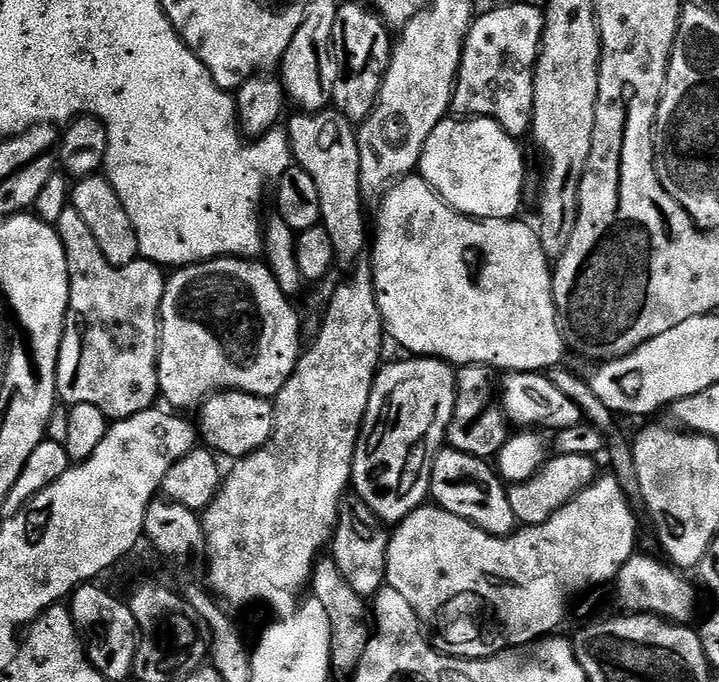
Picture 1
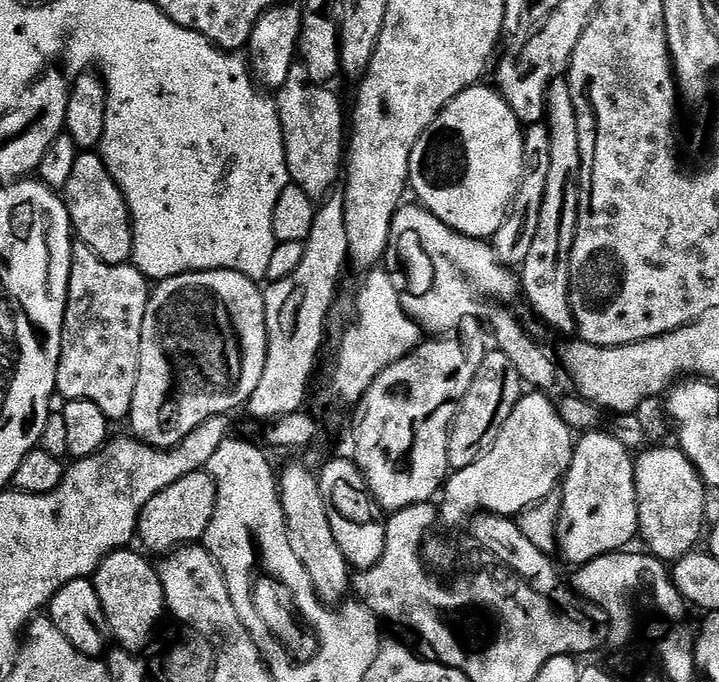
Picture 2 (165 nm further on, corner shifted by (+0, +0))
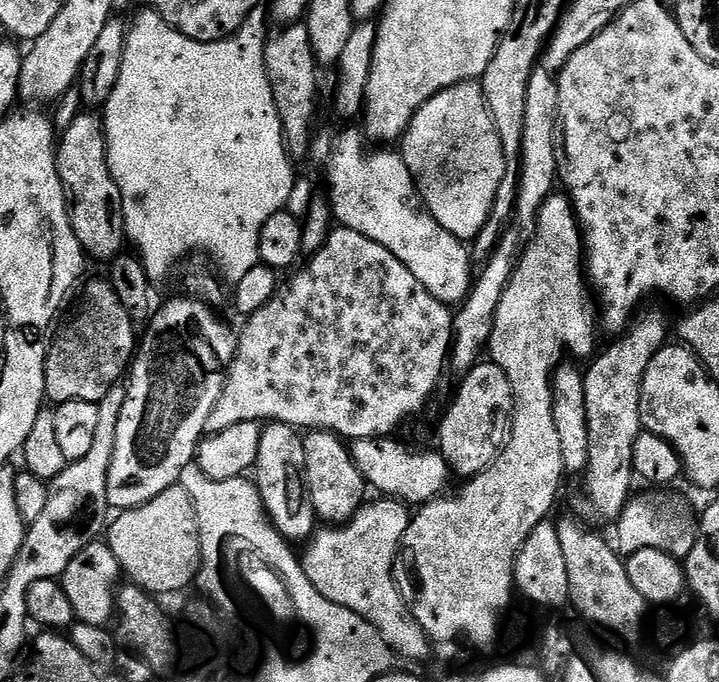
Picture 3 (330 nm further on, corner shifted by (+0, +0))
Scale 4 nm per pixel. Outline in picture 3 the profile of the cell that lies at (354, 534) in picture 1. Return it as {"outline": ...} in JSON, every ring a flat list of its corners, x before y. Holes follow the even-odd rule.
{"outline":[[312,430,304,436,306,470,310,498,314,502,317,517,324,522,347,522,365,503,366,481,354,462,349,445,334,432]]}

